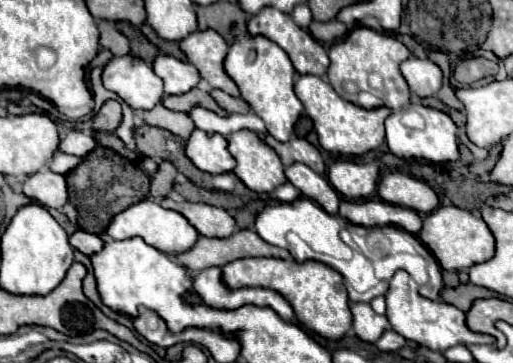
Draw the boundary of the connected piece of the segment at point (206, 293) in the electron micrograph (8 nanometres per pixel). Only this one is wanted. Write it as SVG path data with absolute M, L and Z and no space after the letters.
M218 267L196 273L192 289L204 299L204 305L212 309L234 311L244 305L256 305L274 309L284 321L292 320L295 316L290 303L272 289L228 289L222 281L222 271Z

